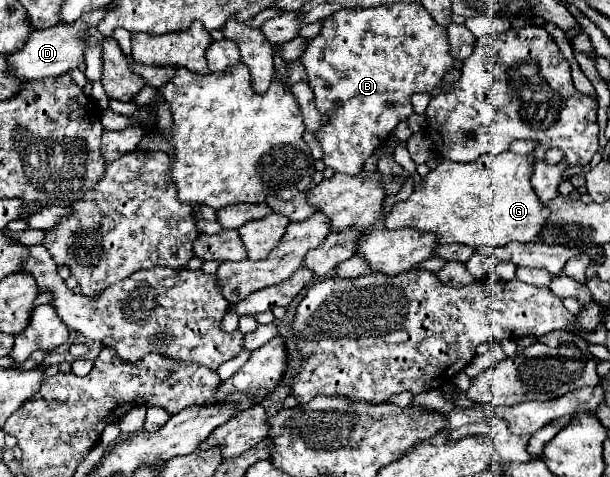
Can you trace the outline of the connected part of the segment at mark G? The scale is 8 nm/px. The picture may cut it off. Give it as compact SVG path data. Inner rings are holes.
M511 150L503 154L483 154L475 162L459 164L443 160L427 176L421 188L415 188L405 202L397 202L383 224L389 230L415 228L437 234L437 244L465 244L471 248L503 246L511 240L533 242L547 218L545 204L539 204L529 178L533 172L533 154L519 156Z

